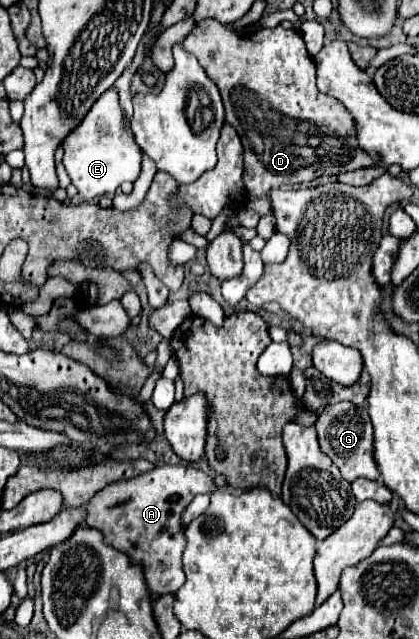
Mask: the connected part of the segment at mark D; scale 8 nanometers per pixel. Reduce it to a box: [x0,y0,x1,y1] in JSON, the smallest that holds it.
[182,20,376,196]

